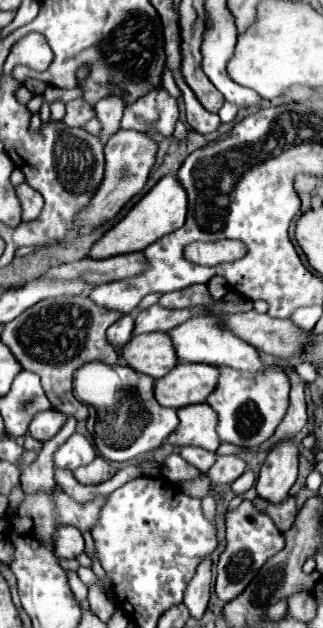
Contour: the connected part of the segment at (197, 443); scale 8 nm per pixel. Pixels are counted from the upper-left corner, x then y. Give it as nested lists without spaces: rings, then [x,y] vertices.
[[[206,403],[188,405],[178,409],[180,425],[170,433],[168,443],[178,447],[204,447],[208,451],[216,451],[220,445],[220,439],[216,435],[216,423],[218,417],[212,413],[212,407]]]

